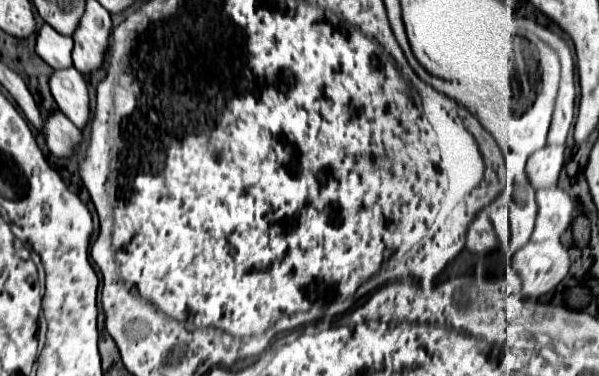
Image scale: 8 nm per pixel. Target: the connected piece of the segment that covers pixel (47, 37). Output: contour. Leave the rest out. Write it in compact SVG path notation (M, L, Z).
M42 25L36 33L36 53L42 57L52 69L66 69L72 67L72 51L74 43L72 37L66 37L62 33L56 33L50 25Z

